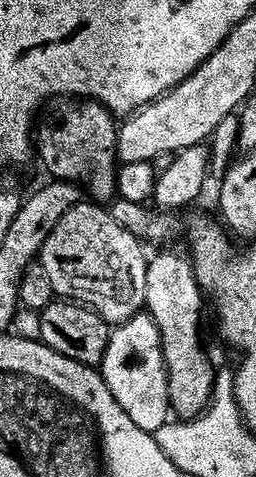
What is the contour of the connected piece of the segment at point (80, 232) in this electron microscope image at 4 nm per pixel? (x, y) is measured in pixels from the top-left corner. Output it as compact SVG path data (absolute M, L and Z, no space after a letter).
M83 199L52 227L48 239L44 239L40 250L40 268L44 275L48 275L48 283L52 283L52 291L59 298L67 301L76 301L86 308L96 311L96 315L116 326L121 321L132 319L132 315L143 312L146 300L144 299L144 275L148 253L145 253L143 242L134 234L129 233L101 204L90 199Z

